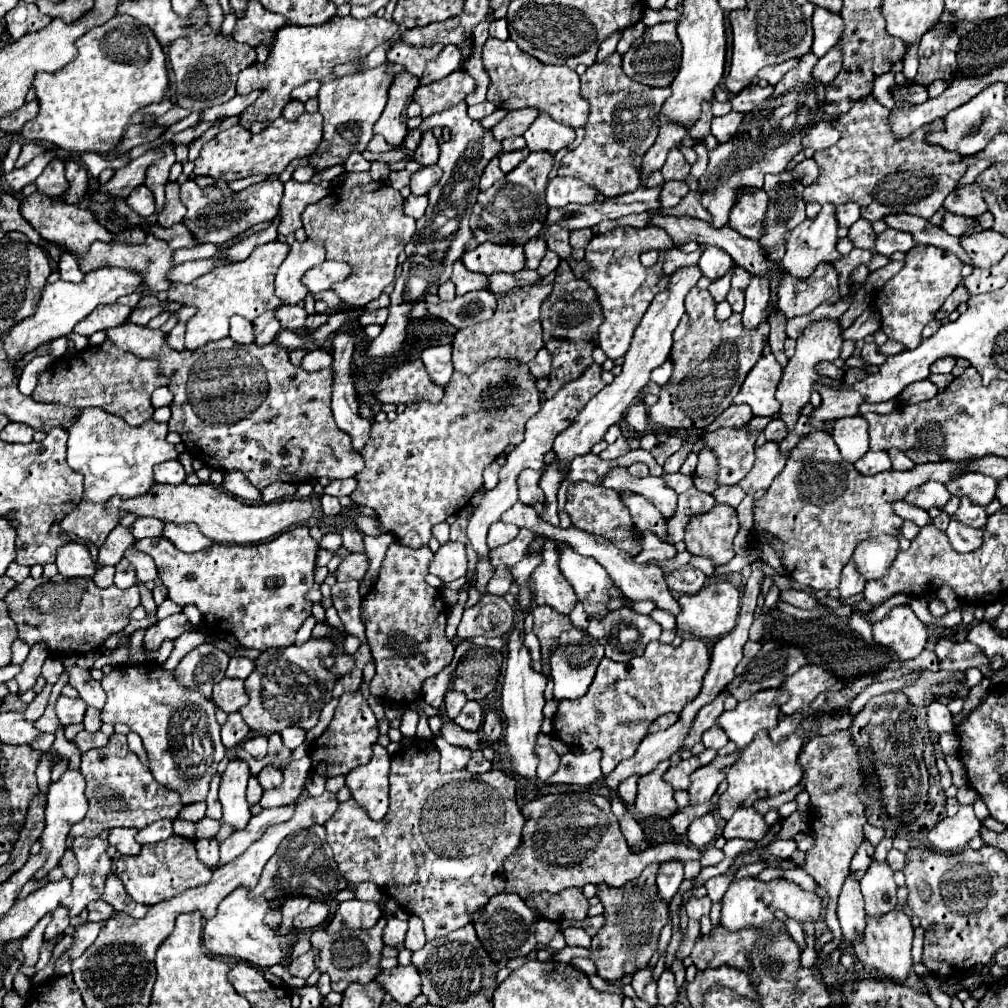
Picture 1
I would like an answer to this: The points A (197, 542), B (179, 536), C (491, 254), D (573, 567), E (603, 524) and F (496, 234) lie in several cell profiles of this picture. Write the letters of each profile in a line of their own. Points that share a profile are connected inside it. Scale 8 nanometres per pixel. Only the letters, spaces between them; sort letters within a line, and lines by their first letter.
A B
C
D
E
F

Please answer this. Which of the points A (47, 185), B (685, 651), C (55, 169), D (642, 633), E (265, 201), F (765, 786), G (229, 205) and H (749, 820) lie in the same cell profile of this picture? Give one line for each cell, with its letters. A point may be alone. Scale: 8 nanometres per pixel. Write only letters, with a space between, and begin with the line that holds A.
A C
B
D
E G
F
H

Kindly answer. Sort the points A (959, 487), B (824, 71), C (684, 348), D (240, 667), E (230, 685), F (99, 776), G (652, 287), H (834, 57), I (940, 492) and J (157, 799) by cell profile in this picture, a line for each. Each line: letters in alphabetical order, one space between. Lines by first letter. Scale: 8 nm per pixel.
A
B H
C
D
E
F J
G
I

